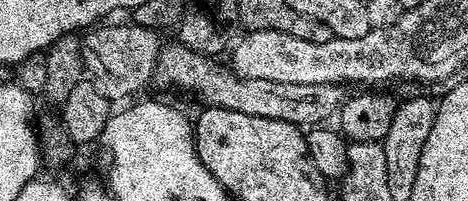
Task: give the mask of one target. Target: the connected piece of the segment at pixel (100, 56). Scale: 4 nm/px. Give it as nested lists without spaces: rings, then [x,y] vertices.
[[[102,23],[99,24],[97,27],[91,28],[89,32],[85,34],[81,38],[82,43],[82,67],[85,73],[85,76],[89,78],[89,80],[93,81],[94,86],[97,87],[99,91],[103,95],[105,95],[111,103],[118,103],[118,100],[121,99],[121,97],[130,97],[133,98],[135,95],[133,93],[138,93],[141,91],[142,88],[145,87],[146,84],[149,83],[149,81],[152,81],[152,78],[155,76],[156,73],[156,62],[158,60],[158,50],[160,48],[160,40],[158,41],[159,34],[155,32],[153,29],[149,29],[148,27],[140,27],[139,25],[133,24],[133,23],[127,23],[127,25],[106,25],[110,23]]]

